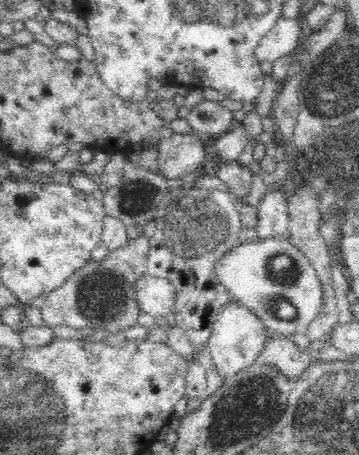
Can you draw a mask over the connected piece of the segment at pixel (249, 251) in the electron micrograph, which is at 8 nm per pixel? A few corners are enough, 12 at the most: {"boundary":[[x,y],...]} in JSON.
{"boundary":[[285,238],[217,267],[266,330],[306,334],[323,309],[311,260]]}

